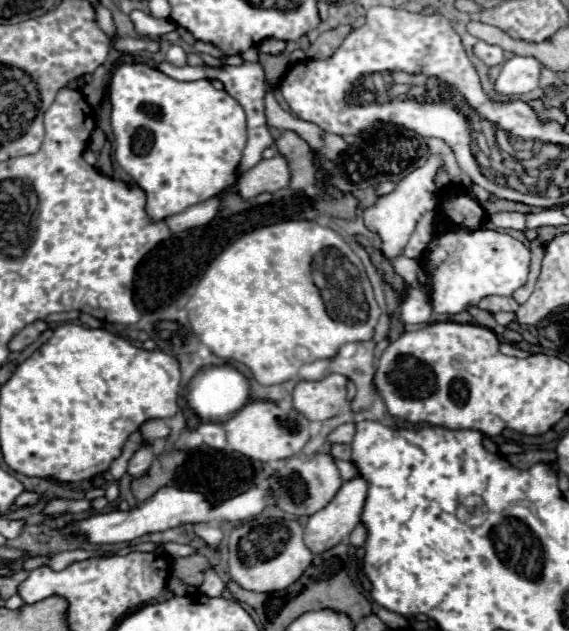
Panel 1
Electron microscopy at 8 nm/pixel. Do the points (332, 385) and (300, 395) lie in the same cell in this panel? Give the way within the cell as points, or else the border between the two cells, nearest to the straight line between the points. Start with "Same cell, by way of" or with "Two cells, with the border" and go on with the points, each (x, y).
Same cell, by way of (304, 401)

